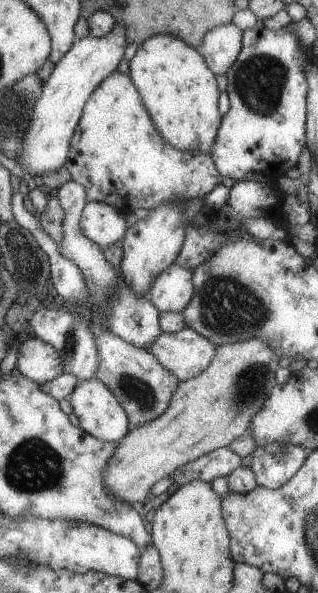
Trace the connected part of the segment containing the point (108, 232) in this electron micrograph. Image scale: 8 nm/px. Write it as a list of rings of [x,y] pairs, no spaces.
[[[88,201],[81,212],[81,232],[102,248],[121,240],[127,230],[126,214],[110,204]]]

